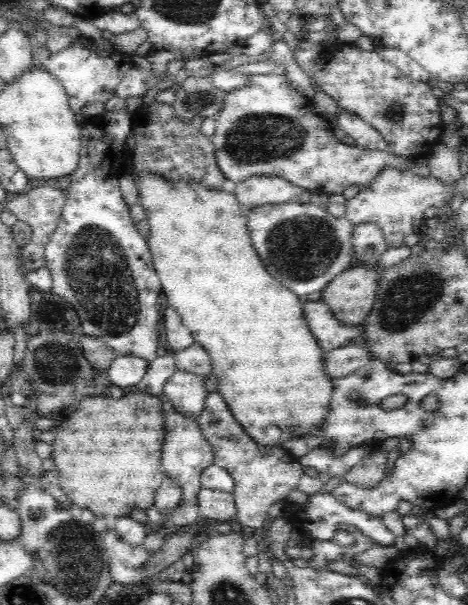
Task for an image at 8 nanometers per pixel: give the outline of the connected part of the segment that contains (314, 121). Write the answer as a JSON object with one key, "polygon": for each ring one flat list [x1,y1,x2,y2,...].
{"polygon":[[256,74,248,75,249,83,232,92,225,93,222,108,218,109,216,132,210,138,215,149,217,164,226,179,238,183,254,175,272,175,286,179,313,195,328,195,344,192,350,185,362,185,368,188,372,179,384,169,395,167,400,171,409,169,418,175,430,175,426,163,415,165,402,158,396,158,389,150,368,149,367,147,348,146,334,138,332,125,326,119,320,119,315,112,312,99,300,95,292,87,285,75]]}

